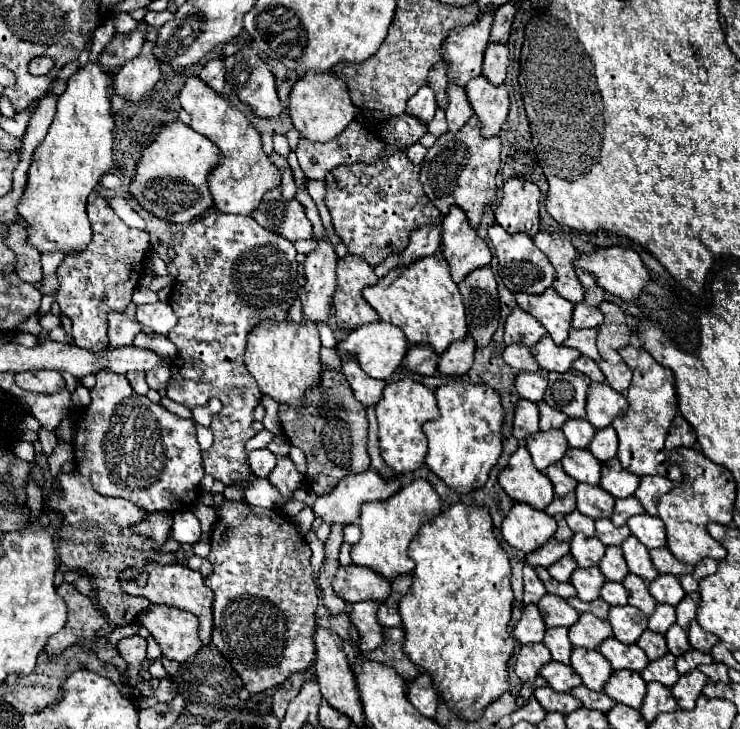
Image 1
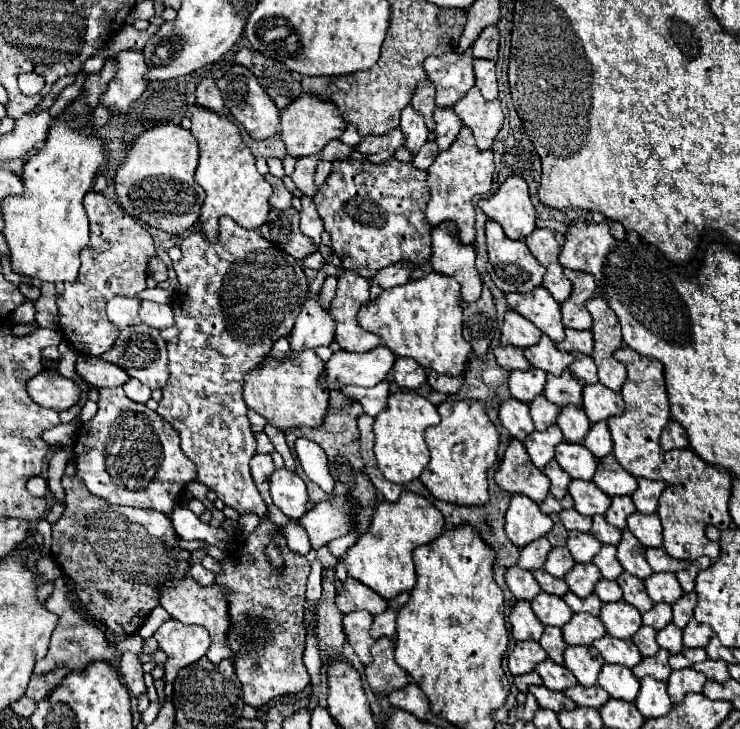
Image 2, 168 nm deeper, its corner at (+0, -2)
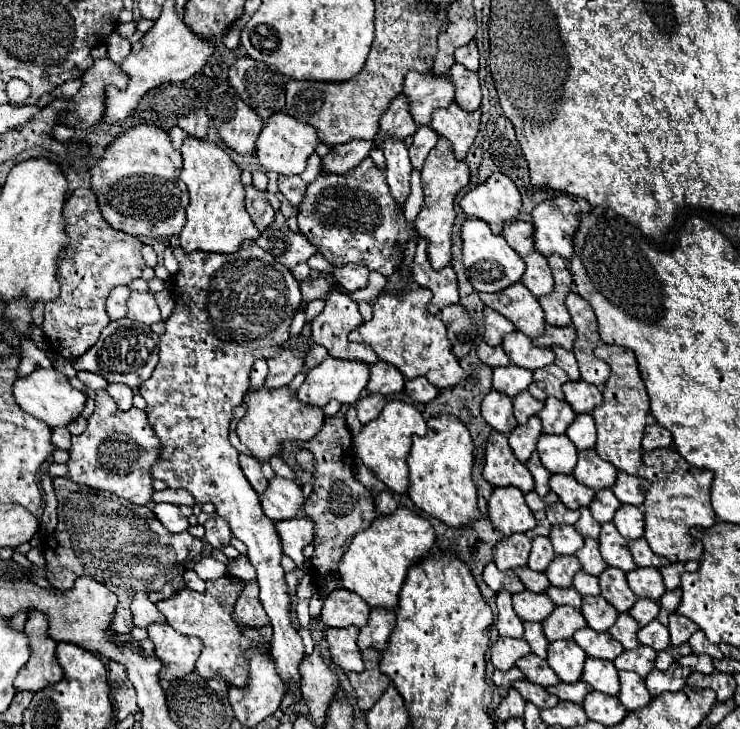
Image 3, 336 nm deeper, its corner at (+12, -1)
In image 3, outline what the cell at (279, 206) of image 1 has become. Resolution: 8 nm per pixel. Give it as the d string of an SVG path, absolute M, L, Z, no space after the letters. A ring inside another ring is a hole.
M276 211L276 219L260 233L256 243L264 251L272 253L272 257L276 257L276 261L280 261L288 269L296 267L312 253L316 253L316 247L304 235L296 235L288 229L286 219L280 211Z

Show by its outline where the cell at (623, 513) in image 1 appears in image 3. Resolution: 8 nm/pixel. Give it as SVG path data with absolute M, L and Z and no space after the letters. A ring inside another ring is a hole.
M602 489L596 493L590 511L594 515L594 519L602 525L614 519L614 513L620 509L620 501L616 499L616 495L612 493L612 489Z

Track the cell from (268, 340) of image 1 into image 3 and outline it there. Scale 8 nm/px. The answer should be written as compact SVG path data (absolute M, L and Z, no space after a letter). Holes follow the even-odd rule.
M258 387L258 389L250 389L246 391L242 405L246 407L246 413L242 419L238 419L238 427L236 433L240 437L240 441L252 451L252 455L258 461L268 461L272 455L280 453L280 443L282 441L308 441L312 439L324 421L324 413L320 407L314 405L306 405L302 401L298 401L296 391L292 391L290 387Z

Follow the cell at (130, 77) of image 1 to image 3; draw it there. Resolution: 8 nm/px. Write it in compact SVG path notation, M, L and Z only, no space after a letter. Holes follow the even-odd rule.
M108 57L106 59L96 59L94 65L84 73L84 85L72 97L72 109L68 113L64 113L62 123L70 125L74 129L88 129L88 127L94 127L94 125L102 123L104 111L106 111L106 87L114 85L116 89L126 89L126 83L128 83L128 77L118 63L112 63Z

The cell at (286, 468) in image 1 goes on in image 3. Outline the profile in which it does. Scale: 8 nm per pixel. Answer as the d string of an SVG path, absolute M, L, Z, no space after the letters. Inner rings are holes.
M278 475L268 481L266 491L260 495L264 513L274 521L296 517L302 501L304 501L302 489L292 479Z

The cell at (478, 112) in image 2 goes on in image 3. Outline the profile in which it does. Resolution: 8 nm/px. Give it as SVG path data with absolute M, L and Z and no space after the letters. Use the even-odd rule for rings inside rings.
M452 103L446 109L438 109L436 113L432 113L432 127L438 131L438 135L446 137L452 143L454 155L458 159L466 157L470 145L478 135L480 113L480 109L464 111L458 103Z

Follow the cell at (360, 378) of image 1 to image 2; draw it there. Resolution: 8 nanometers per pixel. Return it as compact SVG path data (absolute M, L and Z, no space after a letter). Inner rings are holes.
M380 382L380 384L376 384L376 386L372 386L372 388L356 388L356 386L346 386L344 390L342 390L346 396L352 396L352 398L356 398L360 404L362 404L362 408L364 408L364 412L368 414L368 416L372 416L372 418L376 418L382 410L386 410L386 400L388 400L388 382Z

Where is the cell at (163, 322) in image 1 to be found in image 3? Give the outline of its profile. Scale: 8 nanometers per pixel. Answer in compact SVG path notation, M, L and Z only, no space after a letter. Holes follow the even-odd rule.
M148 291L148 293L132 293L130 295L130 299L128 299L128 319L140 321L140 323L146 323L146 325L162 321L160 309L158 309L158 305L154 301L152 291Z

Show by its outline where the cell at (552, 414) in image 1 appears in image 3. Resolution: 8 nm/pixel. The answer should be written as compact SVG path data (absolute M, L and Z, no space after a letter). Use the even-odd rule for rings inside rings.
M522 391L518 397L514 397L514 417L520 425L524 425L524 421L528 423L532 415L538 415L540 409L542 409L542 401L534 399L528 391Z

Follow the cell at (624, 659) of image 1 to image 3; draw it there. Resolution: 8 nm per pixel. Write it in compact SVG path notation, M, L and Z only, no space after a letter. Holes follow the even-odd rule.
M584 627L584 629L576 631L574 641L586 651L588 657L614 661L624 651L624 647L610 633L596 633L590 627Z

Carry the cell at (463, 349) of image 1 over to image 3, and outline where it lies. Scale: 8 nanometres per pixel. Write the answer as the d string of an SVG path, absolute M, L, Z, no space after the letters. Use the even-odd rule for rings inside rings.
M426 377L408 379L404 389L412 397L412 401L420 401L420 403L428 403L428 401L432 401L440 393L440 389L434 387L434 385L430 385L430 381Z

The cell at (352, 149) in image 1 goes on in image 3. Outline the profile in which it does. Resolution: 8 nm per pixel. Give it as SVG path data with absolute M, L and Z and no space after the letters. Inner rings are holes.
M280 175L278 187L280 187L280 193L282 193L292 205L298 205L298 203L304 199L306 183L300 179L300 175Z

